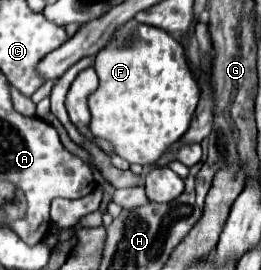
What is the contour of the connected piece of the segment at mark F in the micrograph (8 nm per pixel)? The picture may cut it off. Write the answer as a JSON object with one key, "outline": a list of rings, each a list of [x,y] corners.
{"outline":[[[130,19],[116,31],[116,39],[96,55],[94,67],[100,77],[100,85],[88,99],[92,113],[90,131],[94,137],[114,143],[116,155],[120,155],[128,163],[150,165],[174,141],[178,141],[182,133],[186,133],[198,105],[200,87],[188,69],[184,47],[170,33],[154,29],[150,25],[140,25],[138,21]]]}

